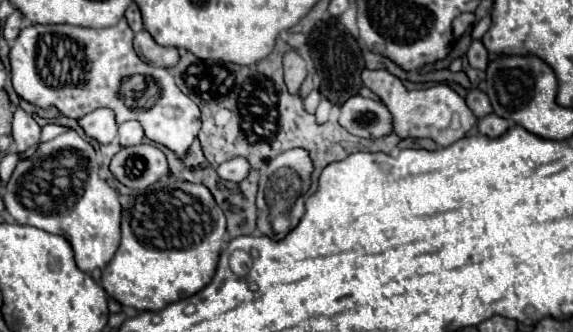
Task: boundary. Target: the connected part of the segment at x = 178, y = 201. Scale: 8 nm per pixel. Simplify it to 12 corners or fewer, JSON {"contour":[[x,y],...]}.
{"contour":[[163,177],[123,201],[101,285],[161,311],[213,279],[225,215]]}

